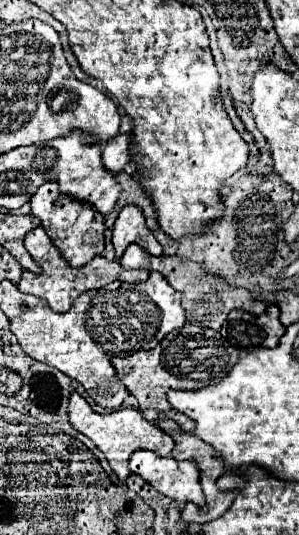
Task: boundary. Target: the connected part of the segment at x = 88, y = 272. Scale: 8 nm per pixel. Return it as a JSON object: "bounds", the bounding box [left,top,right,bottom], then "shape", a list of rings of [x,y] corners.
{"bounds":[17,226,149,312],"shape":[[[41,226],[35,228],[35,230],[31,230],[25,236],[25,248],[33,256],[33,260],[41,266],[41,274],[35,276],[33,272],[23,272],[21,274],[21,282],[17,286],[25,294],[33,294],[33,296],[45,298],[55,312],[67,312],[73,306],[75,298],[79,294],[87,292],[87,290],[103,288],[103,286],[107,286],[109,282],[115,282],[115,280],[123,280],[123,282],[145,282],[147,276],[149,276],[149,270],[125,270],[119,262],[115,262],[115,260],[109,262],[103,256],[95,256],[85,268],[75,270],[75,268],[69,266],[69,262],[65,262],[65,258],[61,258],[61,252],[53,246],[51,238],[47,236],[47,232]]]}

